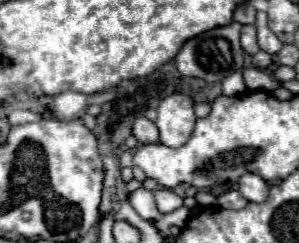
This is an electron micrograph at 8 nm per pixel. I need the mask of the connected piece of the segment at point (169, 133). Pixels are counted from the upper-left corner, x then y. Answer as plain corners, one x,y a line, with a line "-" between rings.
174,92
160,102
156,126
160,130
162,144
172,148
186,144
194,130
194,122
194,100
188,94

